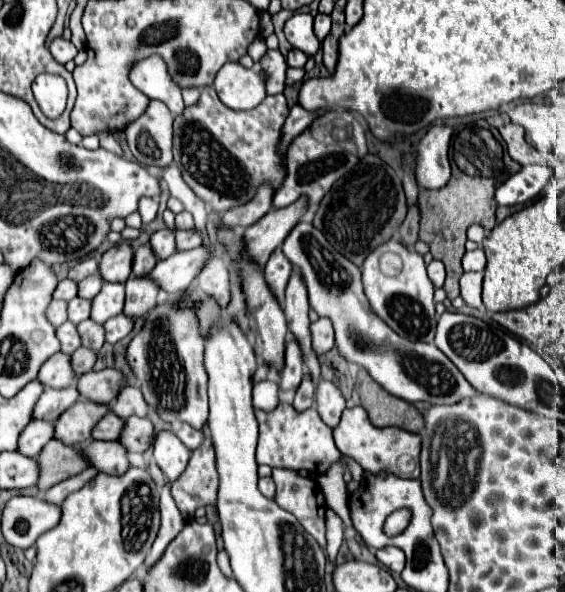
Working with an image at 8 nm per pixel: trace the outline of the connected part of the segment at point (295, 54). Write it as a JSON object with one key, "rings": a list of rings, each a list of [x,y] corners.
{"rings":[[[291,49],[291,51],[289,51],[289,57],[287,57],[287,65],[289,65],[289,67],[305,67],[307,59],[309,59],[309,57],[307,57],[301,49]]]}

